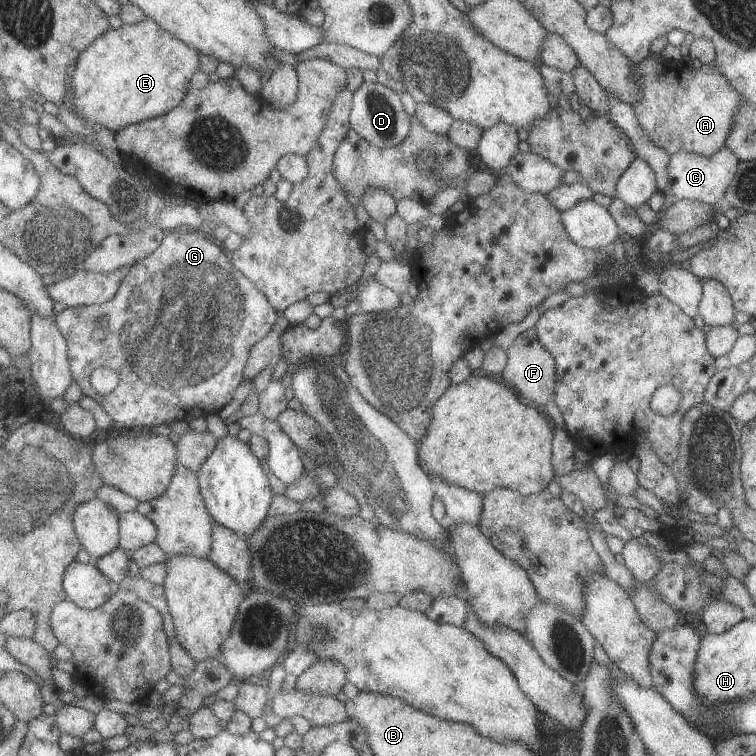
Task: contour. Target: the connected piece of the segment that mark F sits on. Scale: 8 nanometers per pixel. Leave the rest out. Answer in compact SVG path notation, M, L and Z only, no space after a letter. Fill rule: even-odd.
M536 327L519 334L507 349L507 365L502 378L519 394L520 398L544 411L544 406L555 400L557 370L554 357L538 340Z

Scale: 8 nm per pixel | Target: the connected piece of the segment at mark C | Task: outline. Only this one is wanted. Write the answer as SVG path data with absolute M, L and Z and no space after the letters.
M726 146L709 157L682 151L674 153L668 165L670 194L674 194L678 199L690 199L714 205L725 197L726 189L735 177L739 161Z

